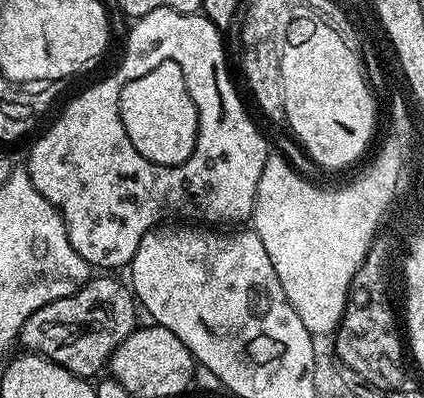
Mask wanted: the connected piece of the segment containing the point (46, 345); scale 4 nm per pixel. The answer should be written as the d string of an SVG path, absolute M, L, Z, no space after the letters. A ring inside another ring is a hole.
M92 275L83 287L77 289L74 296L66 296L57 302L49 302L49 306L41 306L41 310L37 310L37 314L33 314L25 322L25 326L21 326L18 343L24 344L27 347L24 349L28 353L57 362L75 376L92 378L91 376L96 375L95 377L98 377L100 375L98 372L102 368L104 371L108 367L110 358L117 350L117 346L121 346L121 342L125 342L125 338L129 338L129 334L133 334L137 327L137 321L135 321L137 301L132 289L124 281L124 285L119 280L115 280L111 284L111 280L107 276L110 275Z

